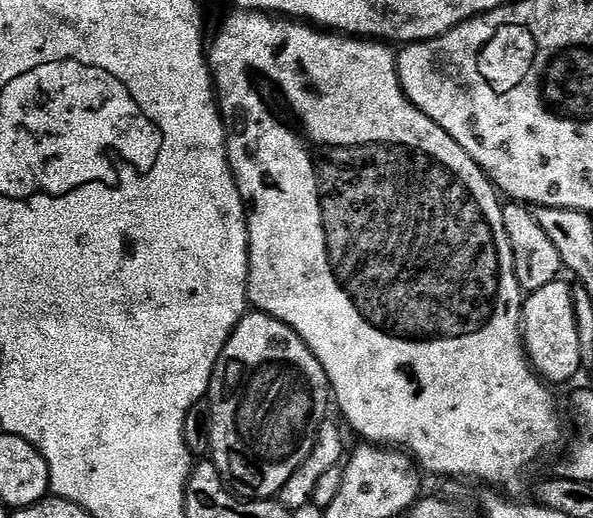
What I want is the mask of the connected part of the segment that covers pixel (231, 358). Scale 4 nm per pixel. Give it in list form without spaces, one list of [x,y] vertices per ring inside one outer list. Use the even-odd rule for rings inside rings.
[[[250,309],[247,310],[242,320],[231,331],[228,341],[216,361],[216,369],[210,378],[208,402],[210,404],[210,416],[212,417],[210,455],[212,456],[212,461],[217,465],[218,472],[222,475],[223,480],[241,498],[272,499],[277,496],[280,489],[284,489],[284,481],[288,481],[288,477],[292,477],[292,473],[296,473],[296,469],[300,469],[300,461],[304,461],[304,457],[308,457],[308,453],[316,441],[316,433],[320,429],[324,416],[327,414],[326,406],[331,406],[332,392],[330,382],[320,365],[320,361],[316,361],[316,357],[310,352],[308,345],[304,345],[304,341],[300,341],[300,337],[292,329],[288,329],[288,325],[284,325],[284,321],[276,321],[276,317],[266,315],[257,309]]]

